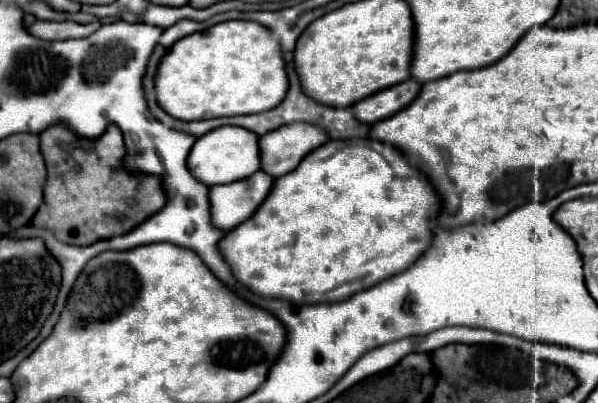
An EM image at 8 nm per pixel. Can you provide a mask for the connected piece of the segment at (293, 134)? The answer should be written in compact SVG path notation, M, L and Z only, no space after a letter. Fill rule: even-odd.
M289 124L289 128L269 132L259 138L261 170L279 178L281 174L291 172L303 156L325 142L325 132L311 124Z

